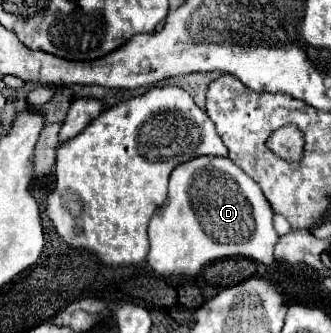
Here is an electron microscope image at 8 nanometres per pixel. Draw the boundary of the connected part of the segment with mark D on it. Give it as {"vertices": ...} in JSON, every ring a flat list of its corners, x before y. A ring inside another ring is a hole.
{"vertices":[[194,157,192,161,178,165,170,173,168,197,164,205,152,215,148,225,148,261,158,275,196,275,206,263,230,255,246,255,264,265,272,265,272,251,278,239,272,227,272,215,274,213,270,209,270,203,266,201,258,183,252,177,248,177,238,165,234,165,228,157]]}

